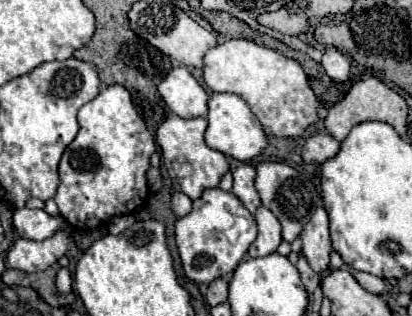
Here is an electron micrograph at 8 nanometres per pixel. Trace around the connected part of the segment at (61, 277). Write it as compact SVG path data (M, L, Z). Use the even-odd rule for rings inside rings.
M61 267L57 271L57 291L59 293L71 293L73 291L73 279L71 279L71 271L67 267Z

